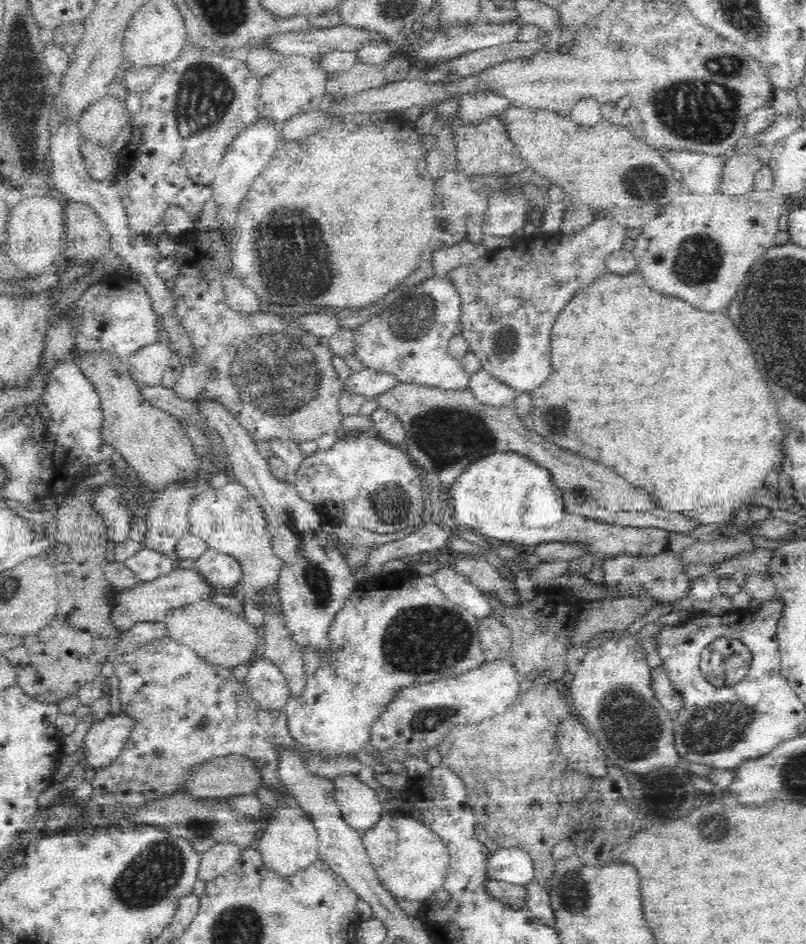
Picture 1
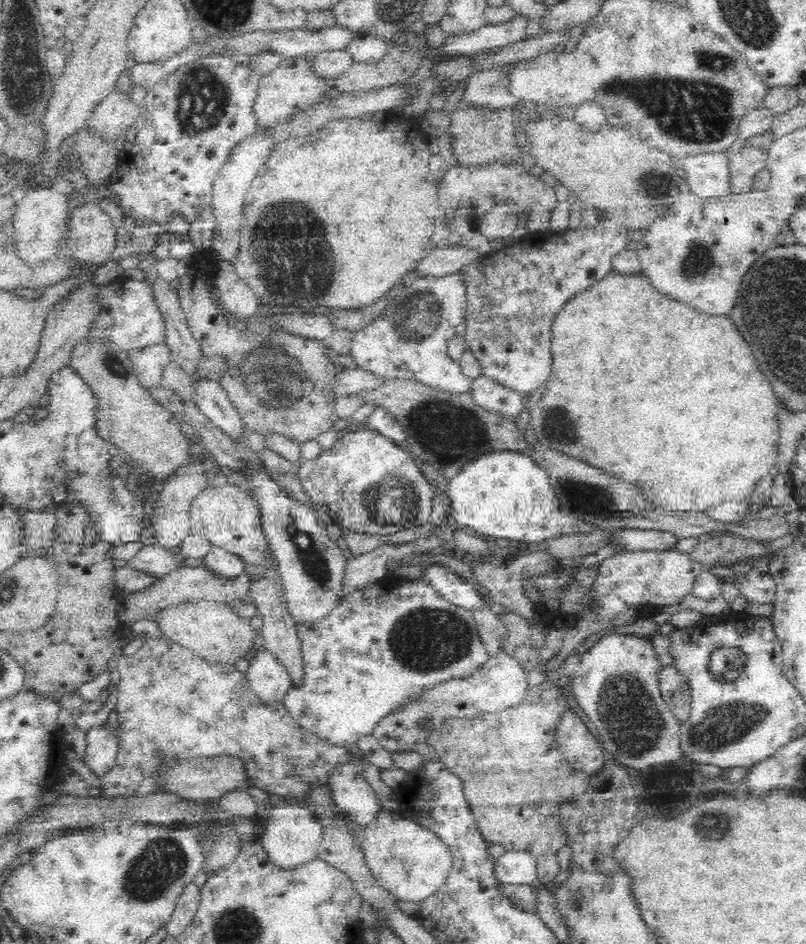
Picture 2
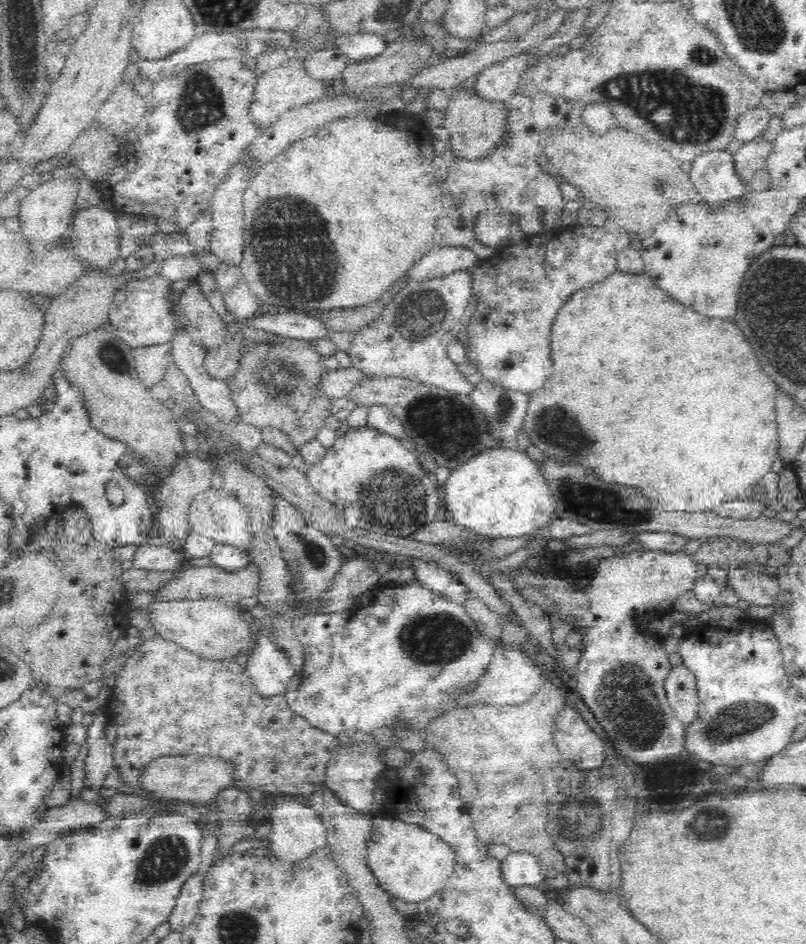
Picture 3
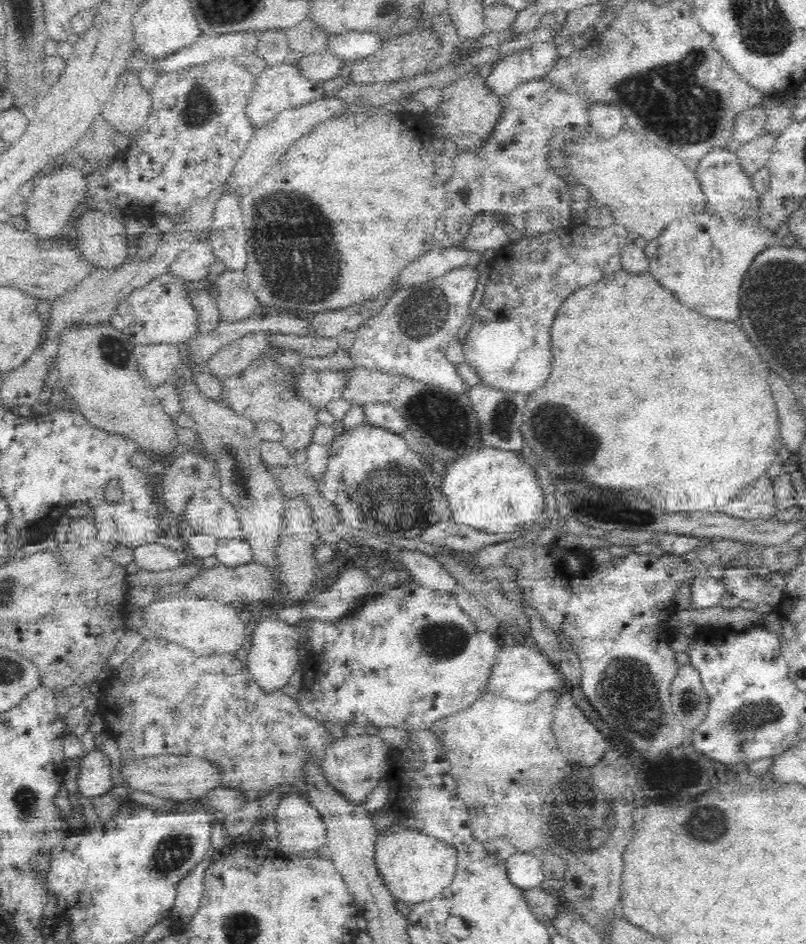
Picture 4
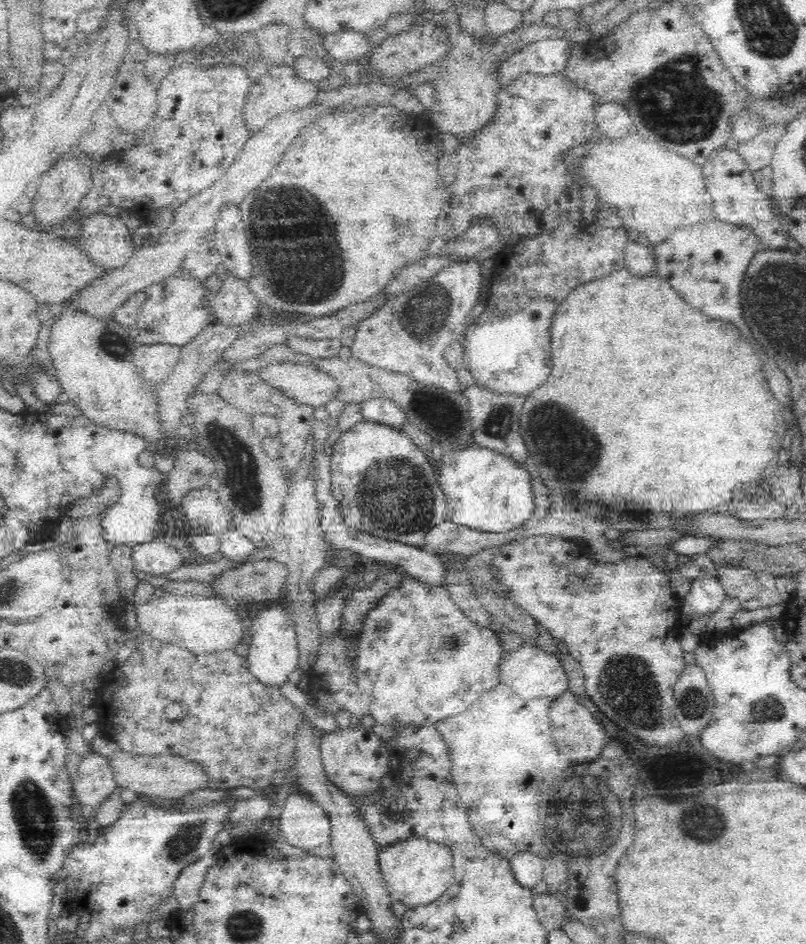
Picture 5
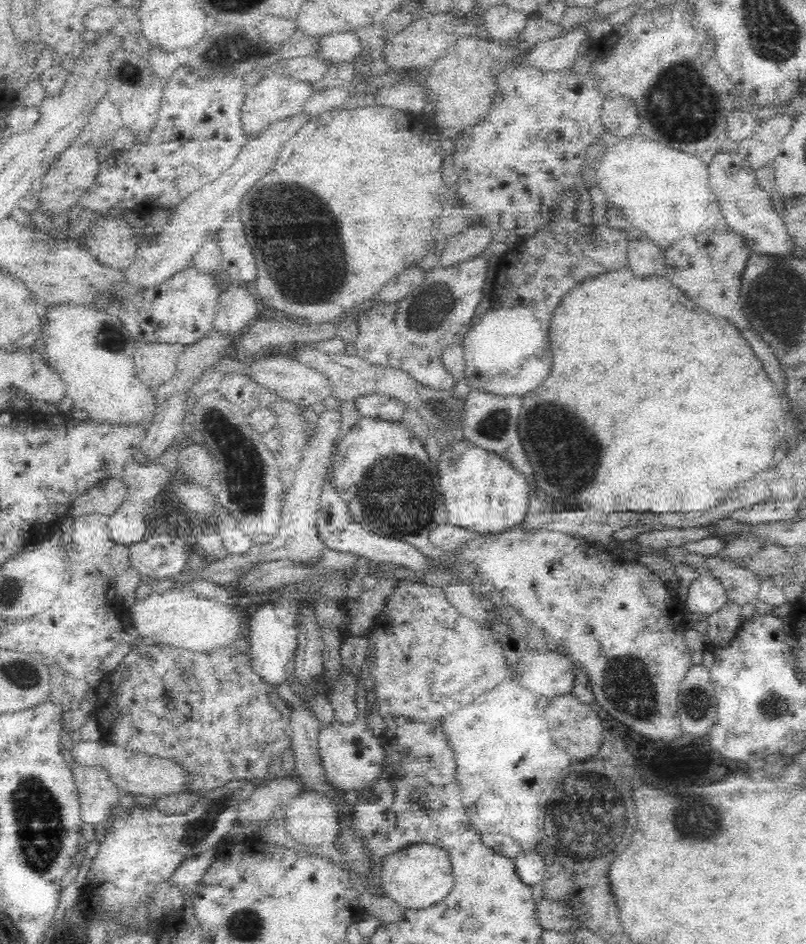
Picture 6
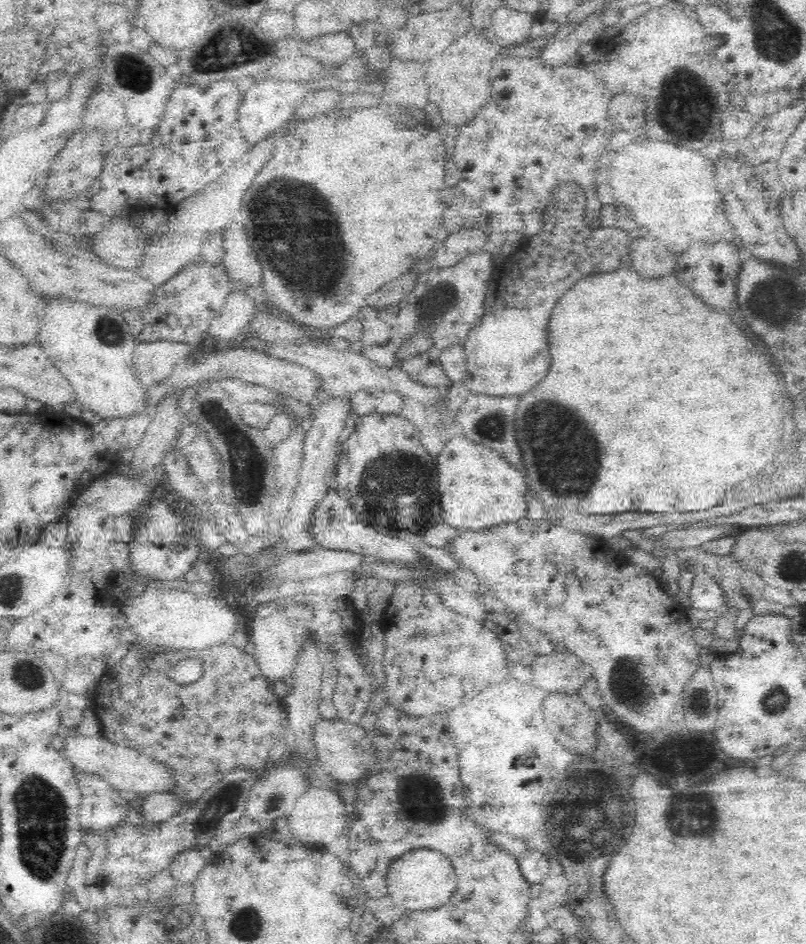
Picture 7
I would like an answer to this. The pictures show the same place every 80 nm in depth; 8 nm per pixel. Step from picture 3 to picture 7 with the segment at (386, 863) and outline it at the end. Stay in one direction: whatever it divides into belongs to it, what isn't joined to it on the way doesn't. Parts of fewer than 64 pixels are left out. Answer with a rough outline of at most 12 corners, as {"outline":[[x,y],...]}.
{"outline":[[411,849],[392,862],[388,892],[411,915],[443,908],[458,875],[448,856]]}

